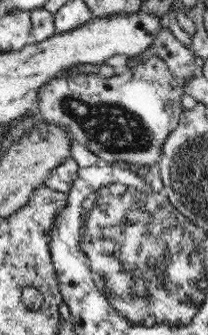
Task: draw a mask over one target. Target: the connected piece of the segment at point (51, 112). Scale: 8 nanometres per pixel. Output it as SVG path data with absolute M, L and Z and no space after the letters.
M153 55L140 65L118 71L115 76L109 78L82 72L77 76L65 78L53 76L38 88L37 112L43 121L66 125L72 129L76 142L97 156L102 164L112 165L123 161L135 165L153 166L160 160L165 141L177 128L185 110L181 106L181 97L184 94L181 81L182 78L174 76L165 61L157 55Z

